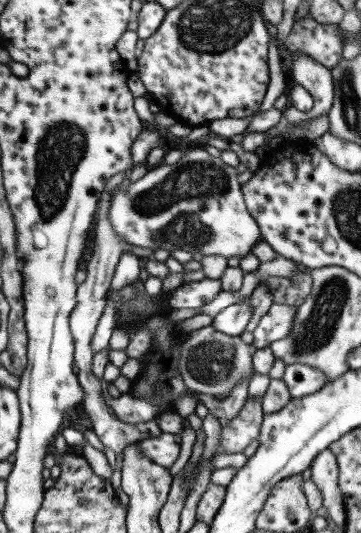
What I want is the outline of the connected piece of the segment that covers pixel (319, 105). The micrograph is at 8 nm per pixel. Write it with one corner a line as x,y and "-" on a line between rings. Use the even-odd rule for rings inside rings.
299,52
288,61
289,79
303,86
312,96
314,106
302,112
294,106
282,111
282,116
290,123
311,122
314,117
329,115
334,100
333,76
331,71
319,62

